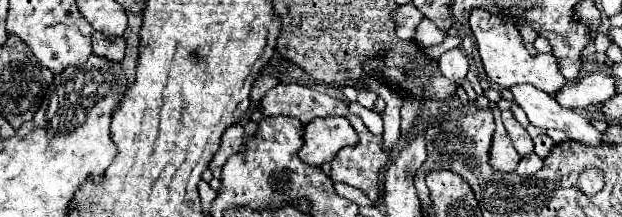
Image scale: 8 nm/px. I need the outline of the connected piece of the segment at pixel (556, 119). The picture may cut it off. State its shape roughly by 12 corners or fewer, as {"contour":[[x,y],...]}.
{"contour":[[529,84],[509,88],[539,128],[559,128],[571,140],[601,144],[587,116],[561,108]]}

